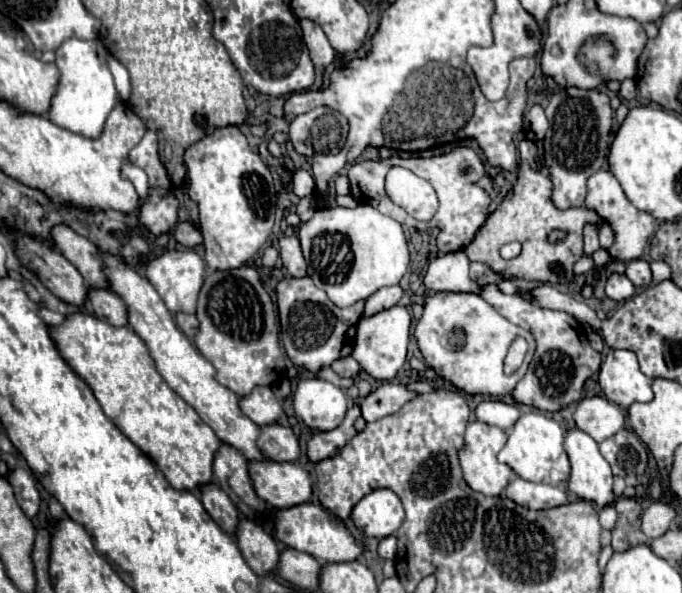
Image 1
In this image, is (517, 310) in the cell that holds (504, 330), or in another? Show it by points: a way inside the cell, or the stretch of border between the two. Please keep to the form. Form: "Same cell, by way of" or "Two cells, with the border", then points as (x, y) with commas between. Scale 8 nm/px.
Two cells, with the border (480, 294), (511, 324), (527, 329), (533, 335), (536, 342), (533, 359), (528, 365), (526, 374), (515, 386), (512, 395)

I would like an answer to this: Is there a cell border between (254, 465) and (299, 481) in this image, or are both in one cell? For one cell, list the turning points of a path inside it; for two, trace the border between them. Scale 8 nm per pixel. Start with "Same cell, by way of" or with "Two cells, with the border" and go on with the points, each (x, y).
Same cell, by way of (286, 480), (298, 477)

